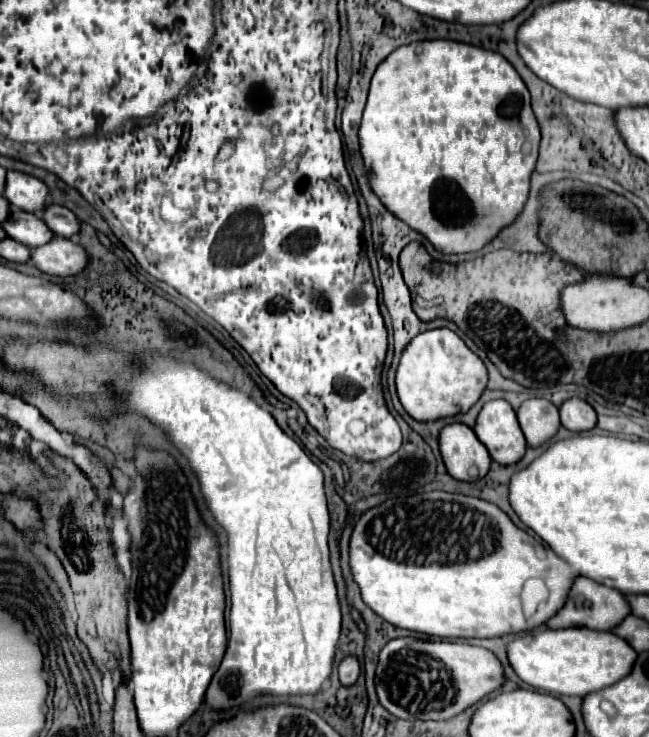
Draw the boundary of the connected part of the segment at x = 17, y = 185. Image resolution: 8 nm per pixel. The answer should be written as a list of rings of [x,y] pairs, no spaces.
[[[8,172],[4,196],[8,198],[8,202],[12,206],[16,206],[24,212],[40,214],[40,212],[44,212],[48,194],[50,194],[50,190],[42,180],[22,174],[22,172]]]

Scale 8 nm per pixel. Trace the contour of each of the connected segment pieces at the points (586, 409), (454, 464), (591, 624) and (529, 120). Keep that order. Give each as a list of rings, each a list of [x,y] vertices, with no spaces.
[[[570,398],[560,406],[560,420],[566,430],[586,432],[596,426],[598,418],[596,418],[594,408],[588,402],[580,398]]]
[[[450,424],[442,430],[440,452],[448,474],[464,482],[484,478],[492,462],[486,446],[476,438],[474,430],[464,424]]]
[[[576,578],[574,586],[572,586],[572,592],[568,596],[568,602],[566,606],[554,616],[548,620],[548,626],[550,628],[568,628],[568,626],[586,626],[586,628],[592,628],[592,630],[604,630],[604,632],[610,632],[614,630],[626,616],[630,614],[630,606],[628,606],[628,600],[624,594],[620,594],[618,590],[614,588],[608,588],[608,586],[602,586],[598,582],[592,582],[590,578]]]
[[[424,40],[424,42],[412,42],[404,48],[394,50],[372,76],[368,102],[364,108],[364,118],[360,124],[360,146],[362,146],[362,158],[364,166],[370,174],[370,186],[378,194],[378,198],[384,202],[384,206],[404,220],[408,226],[412,226],[416,232],[424,234],[434,248],[446,254],[460,254],[460,252],[476,252],[484,244],[488,244],[504,226],[508,226],[516,214],[520,212],[522,204],[526,202],[526,194],[530,188],[530,174],[534,172],[536,154],[538,154],[538,142],[540,142],[540,128],[530,108],[530,92],[514,66],[502,56],[492,50],[484,50],[470,44],[460,44],[452,40]]]

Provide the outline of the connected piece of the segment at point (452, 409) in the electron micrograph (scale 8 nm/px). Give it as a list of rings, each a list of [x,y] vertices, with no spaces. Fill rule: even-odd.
[[[448,328],[418,334],[402,352],[396,370],[398,398],[404,410],[418,422],[434,422],[468,412],[488,384],[484,362]]]

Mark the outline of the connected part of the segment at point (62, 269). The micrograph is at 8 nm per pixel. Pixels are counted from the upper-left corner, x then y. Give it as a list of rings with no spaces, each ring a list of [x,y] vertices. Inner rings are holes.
[[[56,236],[52,242],[32,250],[32,262],[50,276],[76,276],[88,264],[88,256],[78,242]]]

